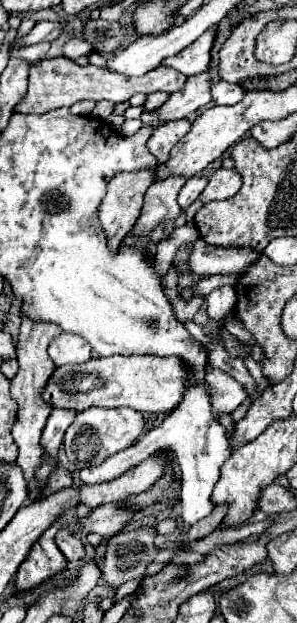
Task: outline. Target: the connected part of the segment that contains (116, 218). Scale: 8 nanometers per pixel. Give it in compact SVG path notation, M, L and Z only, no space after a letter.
M155 168L121 172L109 182L107 196L99 210L99 222L103 224L103 230L109 238L109 246L113 250L121 246L123 238L135 226L141 214L143 196L153 182Z

